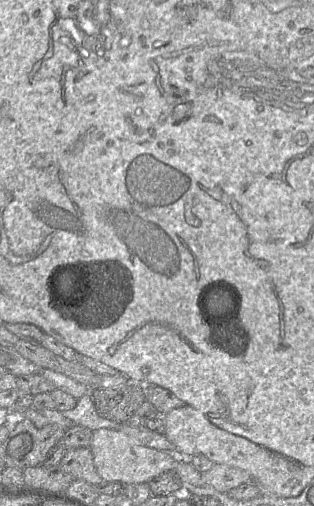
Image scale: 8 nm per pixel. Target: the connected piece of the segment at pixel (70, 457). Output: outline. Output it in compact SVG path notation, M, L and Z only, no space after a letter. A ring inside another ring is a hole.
M88 447L68 449L60 462L60 468L73 479L81 479L92 485L98 485L103 481L97 473L93 454Z

